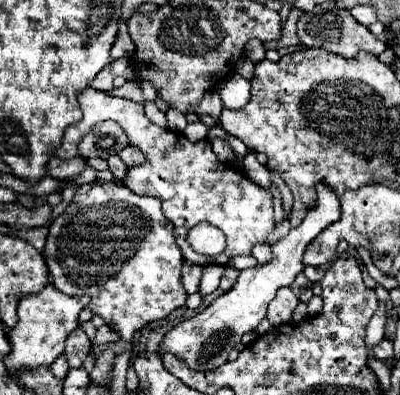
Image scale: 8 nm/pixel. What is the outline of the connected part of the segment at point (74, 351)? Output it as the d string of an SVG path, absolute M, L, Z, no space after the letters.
M83 329L73 331L67 337L67 347L65 347L65 355L69 359L69 365L71 367L81 367L83 359L89 355L89 347L91 347L91 341L85 335L85 331Z

